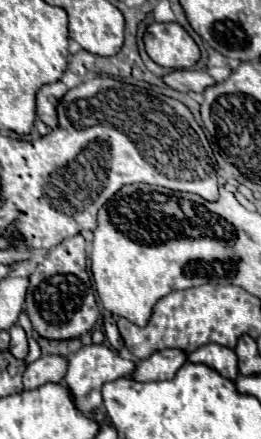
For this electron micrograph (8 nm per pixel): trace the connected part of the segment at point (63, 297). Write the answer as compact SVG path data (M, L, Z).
M80 234L62 240L46 254L44 262L34 268L26 292L26 312L32 320L32 326L44 338L68 340L80 338L92 330L98 318L98 306L88 276L86 242Z

